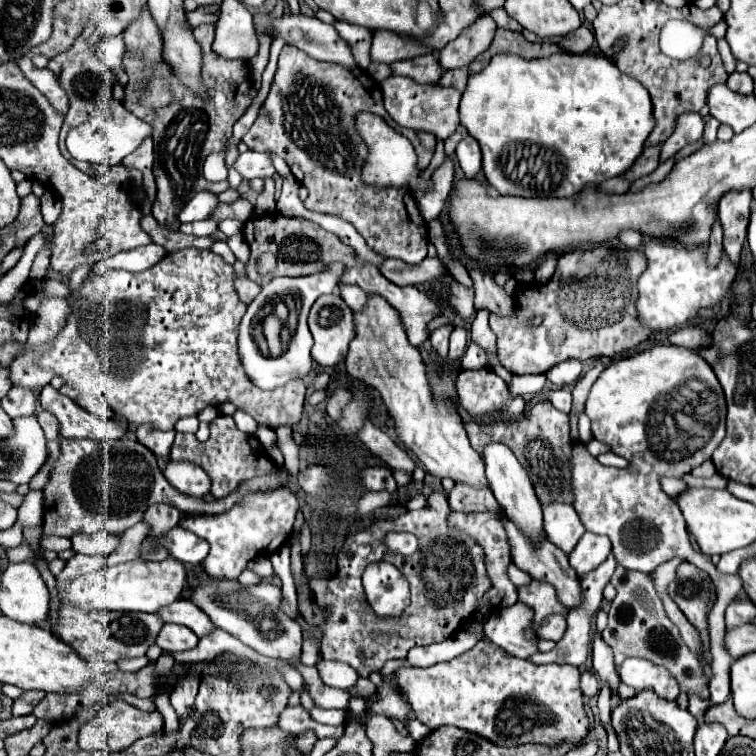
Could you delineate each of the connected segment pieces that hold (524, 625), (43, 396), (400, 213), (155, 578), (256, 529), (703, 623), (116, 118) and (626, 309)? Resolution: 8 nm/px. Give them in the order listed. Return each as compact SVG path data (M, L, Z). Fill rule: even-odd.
M516 601L514 605L492 613L486 621L486 639L518 659L530 659L538 653L534 611Z
M46 385L40 393L40 405L44 411L50 411L60 421L60 435L70 439L96 439L96 441L114 441L122 439L128 433L128 427L118 419L100 419L84 411L70 397L62 395L52 385Z
M284 45L264 109L268 117L258 117L242 141L252 151L272 151L288 163L292 175L308 189L306 209L332 213L350 221L378 255L396 257L406 263L420 263L426 257L426 223L408 191L366 187L360 181L366 159L366 145L356 133L354 123L360 111L378 113L392 129L408 137L416 147L420 169L428 167L432 159L432 151L422 143L418 145L418 133L414 129L404 129L390 119L382 103L380 85L374 85L370 77L362 77L362 69L354 73L338 63L316 61L304 51L298 51L298 47Z
M134 559L128 563L120 563L114 567L104 567L94 573L76 577L66 585L64 597L66 601L84 607L84 609L112 609L112 611L144 611L144 613L158 613L162 607L174 603L180 597L180 591L186 587L186 569L182 563L176 559L164 559L162 563L158 561L144 561L144 559Z
M280 487L272 491L248 493L232 509L218 515L186 515L180 519L178 527L208 541L210 555L202 561L202 567L210 579L238 579L250 559L270 555L288 541L296 513L298 499L294 491Z
M684 561L678 565L676 581L668 587L670 597L676 601L676 605L682 609L686 619L690 619L690 623L698 631L708 627L708 613L712 609L710 585L712 581L704 571Z
M112 99L110 107L108 107L108 113L106 113L106 121L104 123L93 123L92 117L88 123L73 128L67 135L66 147L70 155L78 161L102 163L102 165L112 167L118 165L128 153L136 151L136 147L148 135L150 135L150 125L144 123L142 119L136 119L130 111L124 109L124 105L120 101Z
M602 245L562 255L548 283L518 285L518 311L514 319L490 315L490 329L496 335L500 363L514 375L546 373L568 359L588 361L596 357L614 357L640 345L650 337L650 329L640 323L636 311L636 283L644 269L646 255L640 249L622 251ZM534 315L544 315L544 321L538 327L526 327L526 319Z

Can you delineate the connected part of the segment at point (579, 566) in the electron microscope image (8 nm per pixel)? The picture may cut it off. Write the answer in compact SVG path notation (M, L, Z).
M584 533L574 551L568 555L570 565L578 575L586 575L594 571L610 553L610 539L596 533Z

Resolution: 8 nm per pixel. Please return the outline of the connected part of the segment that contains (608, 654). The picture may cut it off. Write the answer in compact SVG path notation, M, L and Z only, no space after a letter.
M594 635L592 639L592 665L594 671L598 673L598 677L602 681L608 683L612 695L618 695L618 685L620 685L620 677L614 665L614 655L608 643L604 643L604 639L600 635Z

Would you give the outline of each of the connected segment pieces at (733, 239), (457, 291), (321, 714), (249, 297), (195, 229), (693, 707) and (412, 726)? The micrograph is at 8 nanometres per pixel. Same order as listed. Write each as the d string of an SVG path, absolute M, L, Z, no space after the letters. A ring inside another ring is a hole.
M734 191L730 195L724 195L720 201L718 217L724 231L724 251L734 265L740 263L740 251L748 229L750 205L752 205L750 191Z
M454 283L452 287L450 287L450 297L448 297L448 301L450 301L450 305L454 307L454 311L460 315L460 317L472 317L474 313L476 313L476 307L474 307L474 291L472 289L468 289L468 287L464 287L464 285L460 285L460 283Z
M304 693L300 697L300 705L310 713L310 717L318 723L324 723L324 725L342 725L344 719L346 719L346 711L342 709L320 709L308 693Z
M236 260L233 267L236 269L236 283L234 283L234 285L236 285L236 293L238 293L240 301L248 305L248 303L252 303L254 297L262 291L262 287L244 277L244 264L242 262Z
M204 219L204 221L192 221L192 223L182 223L180 231L186 235L212 235L218 229L216 221Z
M688 693L688 701L690 701L690 707L688 711L698 719L702 721L702 715L706 713L706 707L708 707L708 701L704 701L700 695L694 695L694 693Z
M412 719L412 721L408 723L408 731L410 731L410 735L412 735L416 741L424 739L424 737L430 733L430 729L428 729L426 725L422 725L418 719Z

